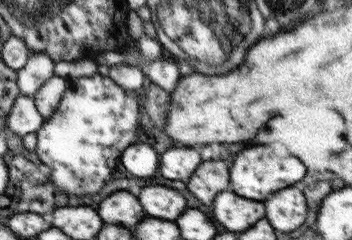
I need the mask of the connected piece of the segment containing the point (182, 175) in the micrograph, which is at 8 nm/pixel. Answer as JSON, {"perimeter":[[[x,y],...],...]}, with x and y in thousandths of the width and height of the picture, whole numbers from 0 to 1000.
{"perimeter":[[[489,617],[455,650],[455,725],[477,750],[534,758],[568,683],[568,633],[551,617]]]}

